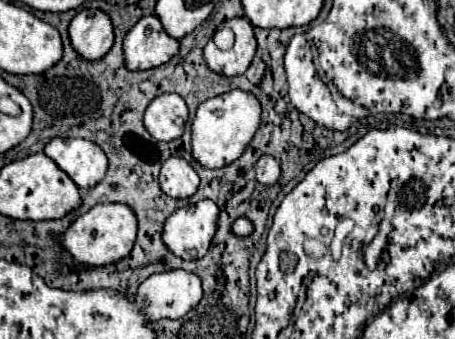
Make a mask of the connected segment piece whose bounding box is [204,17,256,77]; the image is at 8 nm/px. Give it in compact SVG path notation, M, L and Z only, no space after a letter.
M244 17L228 19L222 25L230 27L236 33L234 47L230 51L220 51L214 45L214 41L208 41L208 45L204 47L204 59L208 67L218 75L224 75L224 77L242 75L250 67L254 53L256 53L254 27Z

